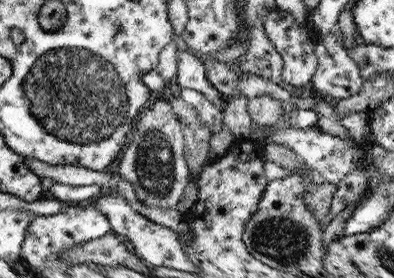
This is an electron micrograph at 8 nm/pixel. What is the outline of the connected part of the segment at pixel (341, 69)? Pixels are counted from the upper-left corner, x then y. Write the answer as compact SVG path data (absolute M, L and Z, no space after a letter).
M335 31L323 35L315 47L317 69L310 91L331 101L357 96L364 80L357 62L347 54Z

